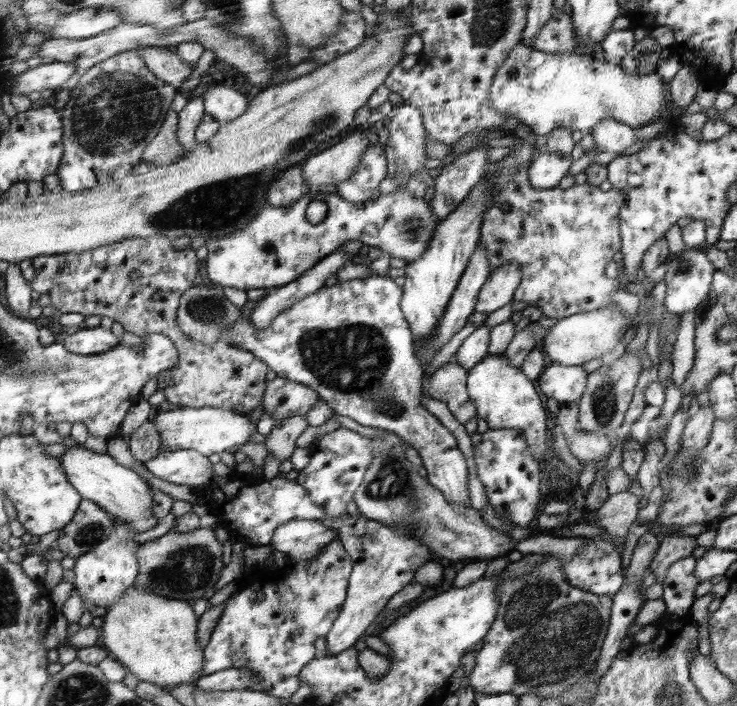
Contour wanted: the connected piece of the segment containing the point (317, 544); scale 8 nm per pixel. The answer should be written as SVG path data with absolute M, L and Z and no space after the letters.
M291 521L281 525L270 546L293 561L310 560L336 539L336 532L317 521Z

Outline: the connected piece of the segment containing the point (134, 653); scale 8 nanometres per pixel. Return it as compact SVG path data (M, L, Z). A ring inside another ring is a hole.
M133 585L107 612L99 628L103 649L140 681L166 689L198 681L204 675L205 656L196 638L198 616L186 601L172 600Z

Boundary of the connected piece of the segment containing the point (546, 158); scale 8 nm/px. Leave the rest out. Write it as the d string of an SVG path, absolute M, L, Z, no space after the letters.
M541 149L540 154L533 158L528 166L528 178L533 187L551 189L558 186L560 180L568 175L573 158L558 156L556 152Z

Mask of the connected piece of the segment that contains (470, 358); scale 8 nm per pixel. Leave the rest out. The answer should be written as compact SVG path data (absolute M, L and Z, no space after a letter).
M480 325L464 339L454 355L454 360L469 371L489 354L490 329L488 325Z

